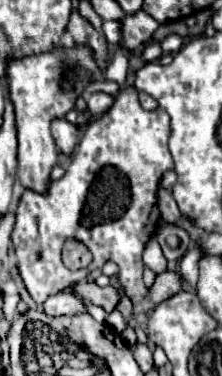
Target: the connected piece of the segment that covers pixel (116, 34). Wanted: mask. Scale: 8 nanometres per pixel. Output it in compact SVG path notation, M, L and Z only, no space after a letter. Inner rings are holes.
M104 21L102 31L112 45L120 45L120 41L122 41L122 21Z

